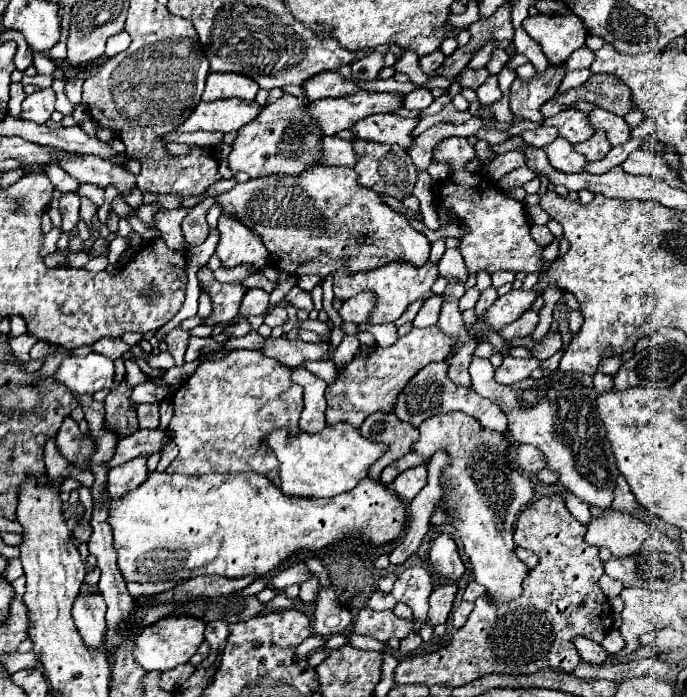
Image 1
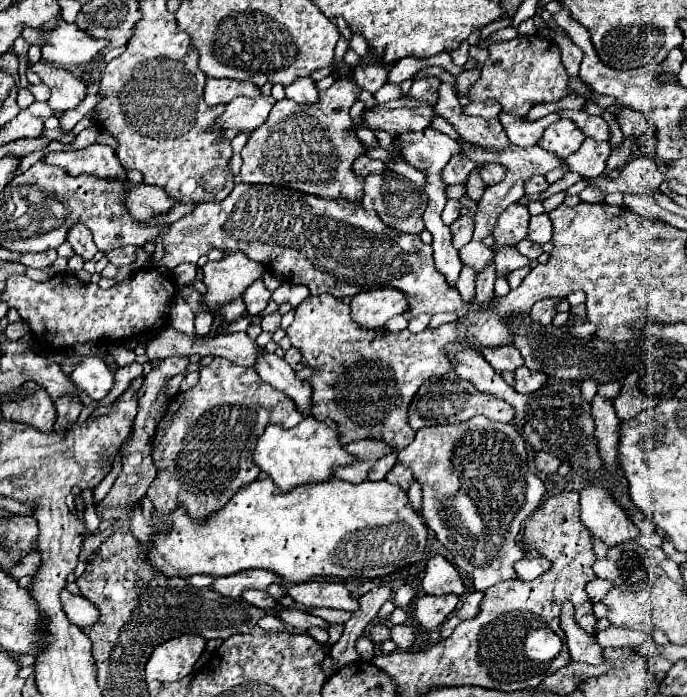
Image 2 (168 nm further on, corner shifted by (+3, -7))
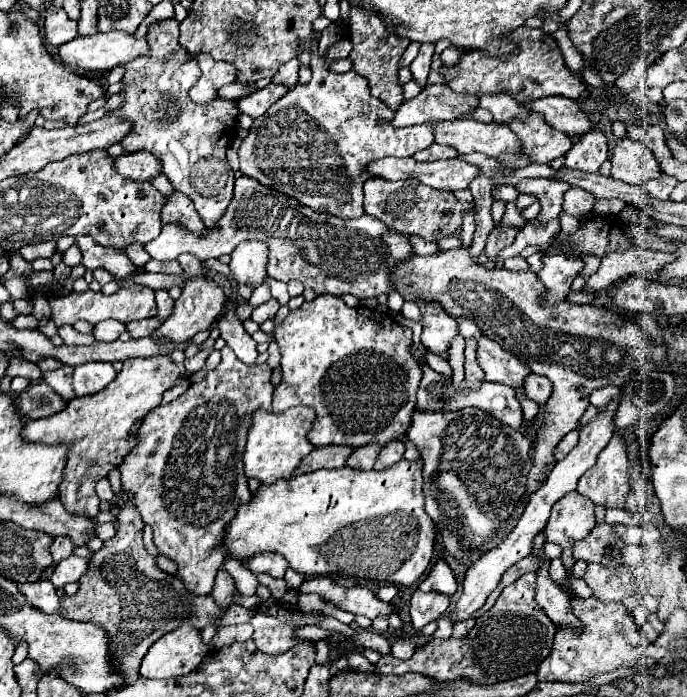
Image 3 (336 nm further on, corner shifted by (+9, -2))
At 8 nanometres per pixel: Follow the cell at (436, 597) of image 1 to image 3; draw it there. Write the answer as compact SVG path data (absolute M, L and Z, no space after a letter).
M415 590L410 600L409 613L413 626L421 629L425 624L441 618L449 608L451 598L441 592Z

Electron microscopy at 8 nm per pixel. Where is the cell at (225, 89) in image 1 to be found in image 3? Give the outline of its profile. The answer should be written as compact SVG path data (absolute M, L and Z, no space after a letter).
M207 54L195 56L201 68L201 78L191 88L191 100L195 104L209 104L217 98L217 92L225 84L237 80L237 70L229 62L217 62Z

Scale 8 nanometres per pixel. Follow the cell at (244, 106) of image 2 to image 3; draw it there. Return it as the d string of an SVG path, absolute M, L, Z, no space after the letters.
M267 84L263 90L255 90L251 94L247 94L247 98L239 98L237 100L237 108L241 114L247 114L251 118L259 118L267 112L267 108L271 104L275 104L283 94L287 94L289 90L285 86L277 86L277 84Z

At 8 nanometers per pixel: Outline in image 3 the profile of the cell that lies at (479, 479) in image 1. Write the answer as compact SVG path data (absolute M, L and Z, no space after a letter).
M475 408L461 410L459 414L415 412L407 438L417 446L423 460L423 496L425 500L435 500L435 504L425 504L425 510L435 522L443 548L463 566L473 566L473 562L491 550L497 536L509 526L509 520L525 500L527 478L533 468L533 458L529 456L531 442L519 430L513 430L497 418L491 418L491 414Z

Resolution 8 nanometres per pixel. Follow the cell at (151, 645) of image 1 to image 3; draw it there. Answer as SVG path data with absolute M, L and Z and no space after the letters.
M179 626L177 630L159 638L141 662L143 678L171 678L183 676L199 666L209 648L203 644L199 630L193 626Z

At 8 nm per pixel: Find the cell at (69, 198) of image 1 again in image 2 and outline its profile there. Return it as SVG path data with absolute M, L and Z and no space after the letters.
M77 223L71 231L69 231L69 239L71 247L75 249L75 253L79 257L83 257L85 261L91 261L95 255L97 255L97 245L93 243L93 237L89 233L89 229L81 223Z

